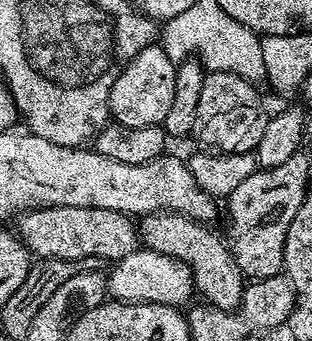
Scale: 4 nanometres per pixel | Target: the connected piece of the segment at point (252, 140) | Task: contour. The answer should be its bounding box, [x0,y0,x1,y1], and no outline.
[194,71,269,155]

